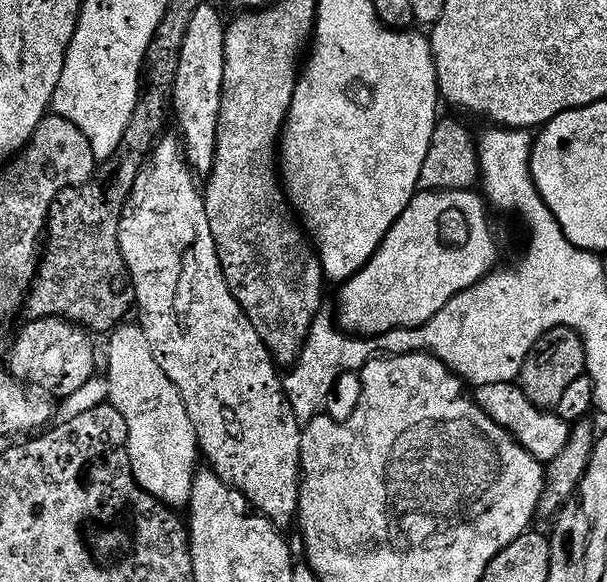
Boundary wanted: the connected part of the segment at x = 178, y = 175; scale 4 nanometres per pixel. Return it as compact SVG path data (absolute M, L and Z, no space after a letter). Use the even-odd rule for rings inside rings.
M169 135L163 136L159 140L154 147L154 152L150 154L146 164L136 175L136 183L132 187L118 224L118 242L126 270L130 272L130 284L134 286L136 313L138 309L139 317L137 320L142 326L144 335L148 335L148 343L152 343L156 363L160 363L164 375L168 375L168 379L172 379L176 391L180 391L180 399L184 399L184 407L188 411L188 419L192 419L192 427L198 436L198 447L205 464L206 461L210 464L207 466L223 483L230 486L231 489L243 493L251 506L261 516L267 517L272 524L279 527L287 527L286 525L290 524L293 526L298 516L298 500L302 490L302 434L304 429L288 403L286 392L282 390L279 366L266 350L266 344L262 342L260 335L256 335L256 327L252 327L248 315L240 307L240 303L236 303L236 299L228 287L226 276L220 267L216 243L212 239L212 227L208 223L206 214L206 199L200 185L197 185L194 180L196 180L196 174L190 168L190 164L186 162L179 138L177 136L169 137Z

